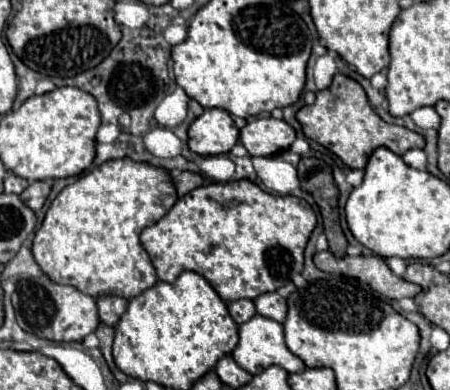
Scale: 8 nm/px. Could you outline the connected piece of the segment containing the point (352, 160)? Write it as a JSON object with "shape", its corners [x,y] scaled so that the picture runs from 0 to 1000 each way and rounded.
{"shape":[[[747,190],[733,226],[702,236],[702,262],[693,272],[667,277],[658,303],[671,318],[680,354],[702,359],[716,374],[724,374],[729,385],[738,385],[751,405],[760,405],[760,415],[773,431],[804,436],[813,426],[822,395],[844,374],[858,374],[876,395],[893,400],[898,390],[907,390],[916,379],[942,379],[942,369],[947,369],[938,344],[916,338],[898,323],[853,313],[822,272],[809,226],[791,205],[782,205],[764,190]]]}

